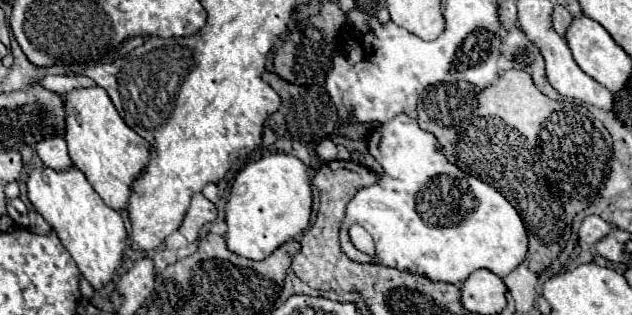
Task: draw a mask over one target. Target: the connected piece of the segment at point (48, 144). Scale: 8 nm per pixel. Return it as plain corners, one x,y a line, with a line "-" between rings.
46,137
44,141
40,141
36,145
36,151
40,155
40,159
44,161
46,167
52,167
54,171
66,171
72,167
68,149
66,149
66,141
62,137

